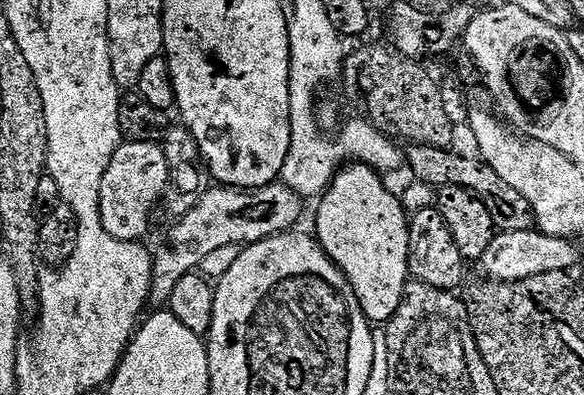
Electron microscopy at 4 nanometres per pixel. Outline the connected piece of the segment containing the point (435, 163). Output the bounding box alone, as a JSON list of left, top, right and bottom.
[407,144,535,230]

